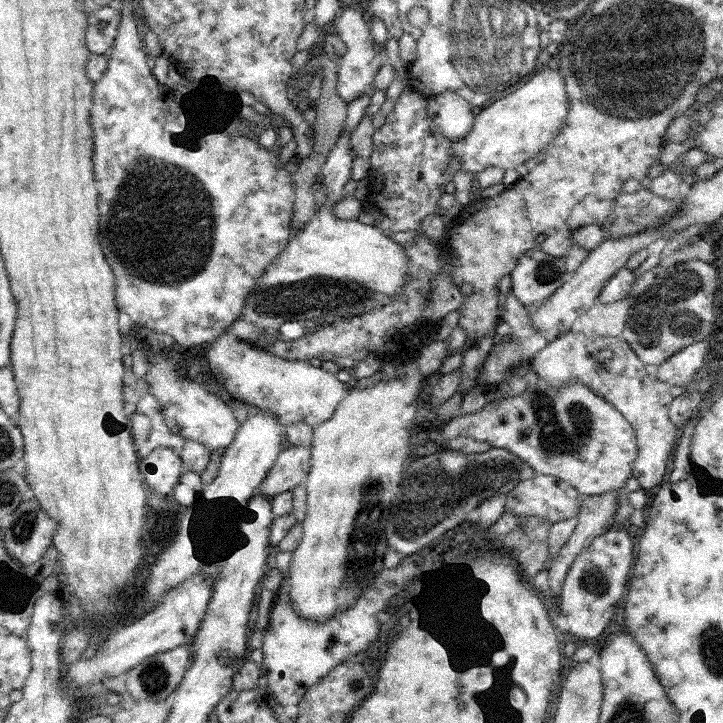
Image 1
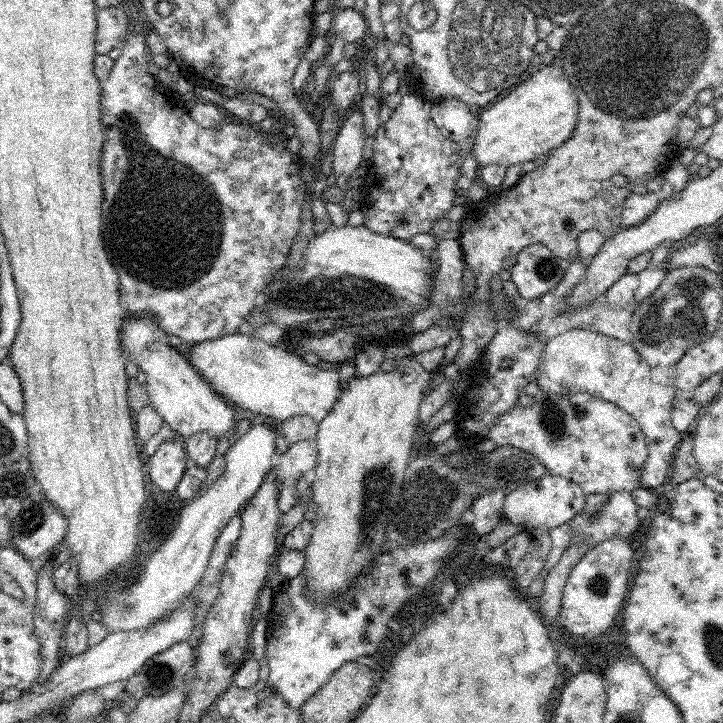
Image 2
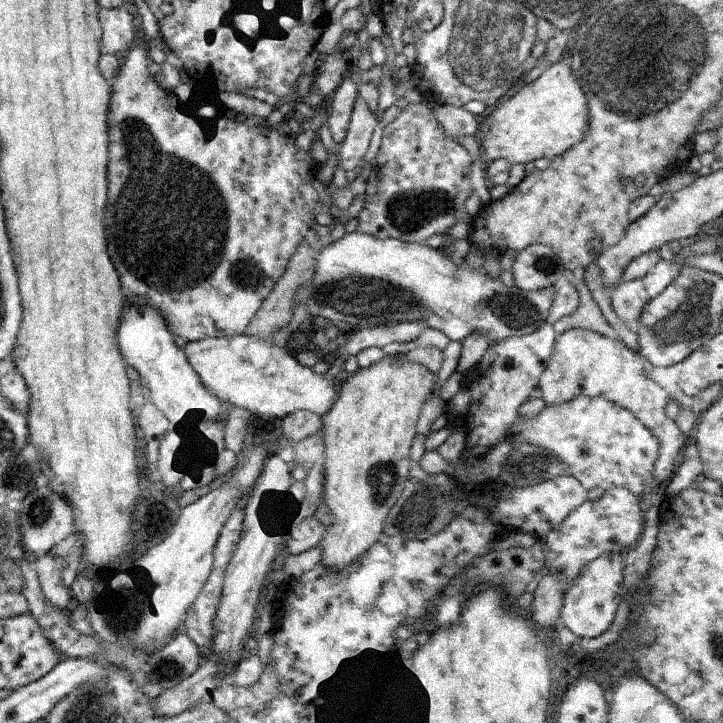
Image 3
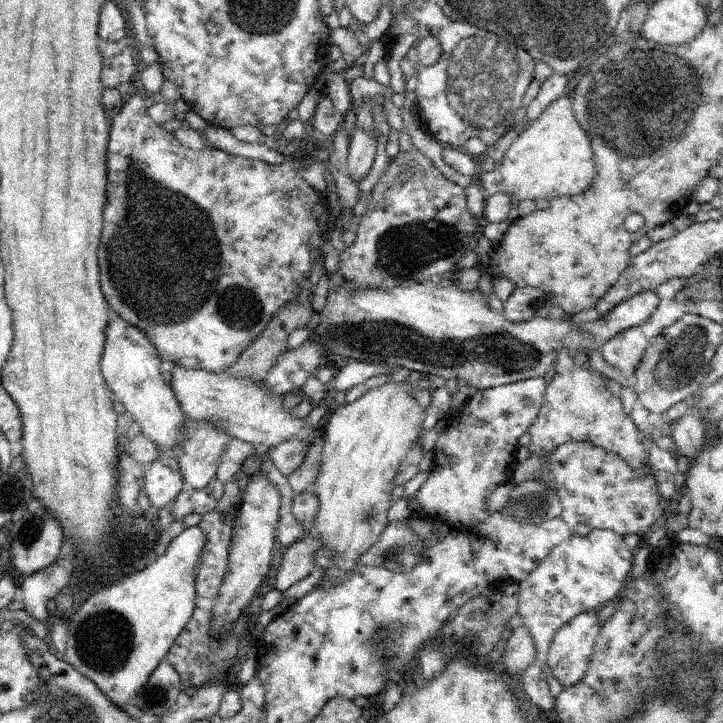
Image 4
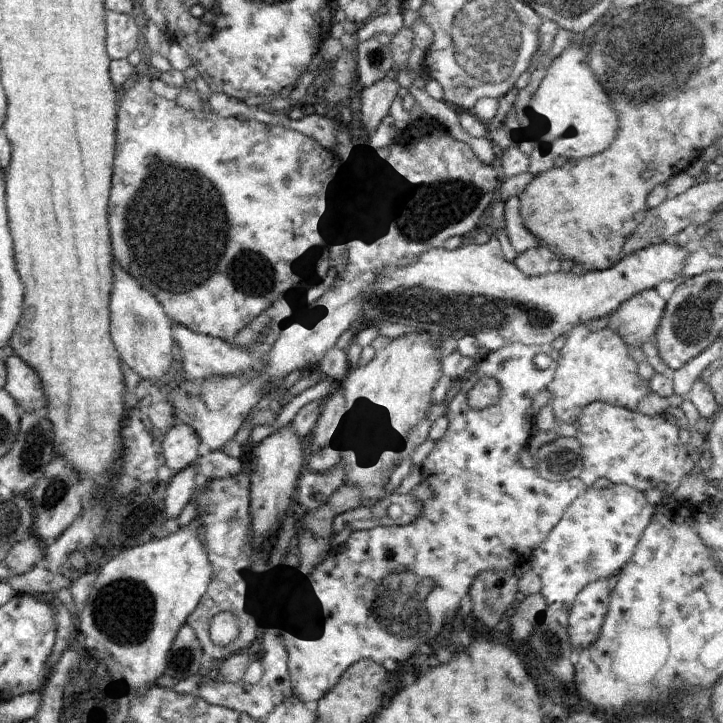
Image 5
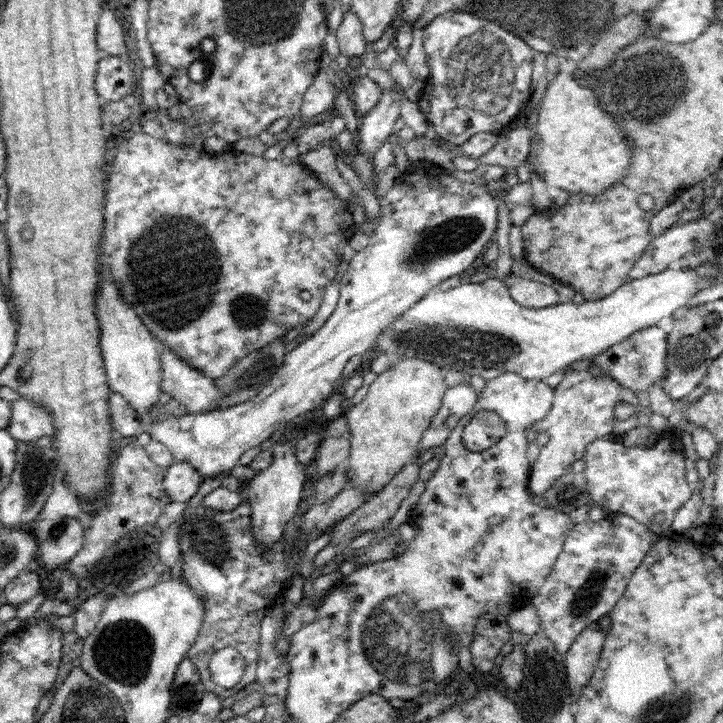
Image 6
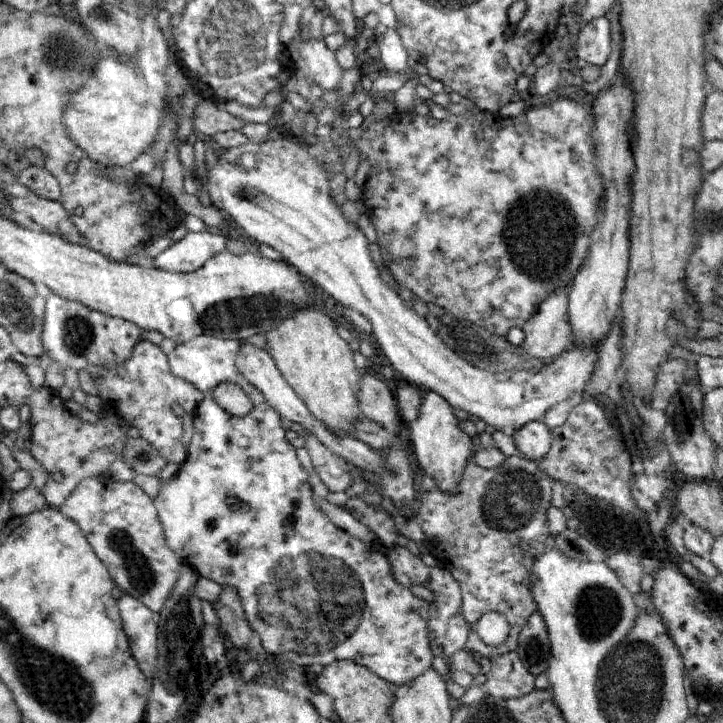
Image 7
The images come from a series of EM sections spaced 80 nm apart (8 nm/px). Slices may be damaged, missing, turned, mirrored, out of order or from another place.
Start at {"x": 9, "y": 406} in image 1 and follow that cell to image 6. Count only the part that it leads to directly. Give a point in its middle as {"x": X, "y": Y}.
{"x": 30, "y": 424}

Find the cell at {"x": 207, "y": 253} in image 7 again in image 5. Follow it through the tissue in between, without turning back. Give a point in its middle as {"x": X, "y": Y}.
{"x": 541, "y": 261}

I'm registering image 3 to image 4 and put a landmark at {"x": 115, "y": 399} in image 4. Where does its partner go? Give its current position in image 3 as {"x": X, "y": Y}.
{"x": 128, "y": 368}

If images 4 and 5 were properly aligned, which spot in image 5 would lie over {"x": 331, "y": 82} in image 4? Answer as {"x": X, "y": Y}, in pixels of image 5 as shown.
{"x": 335, "y": 46}

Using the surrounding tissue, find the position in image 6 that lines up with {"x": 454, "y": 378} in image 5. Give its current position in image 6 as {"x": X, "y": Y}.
{"x": 450, "y": 414}

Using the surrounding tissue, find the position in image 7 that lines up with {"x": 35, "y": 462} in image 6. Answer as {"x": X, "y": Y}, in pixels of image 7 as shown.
{"x": 683, "y": 421}

